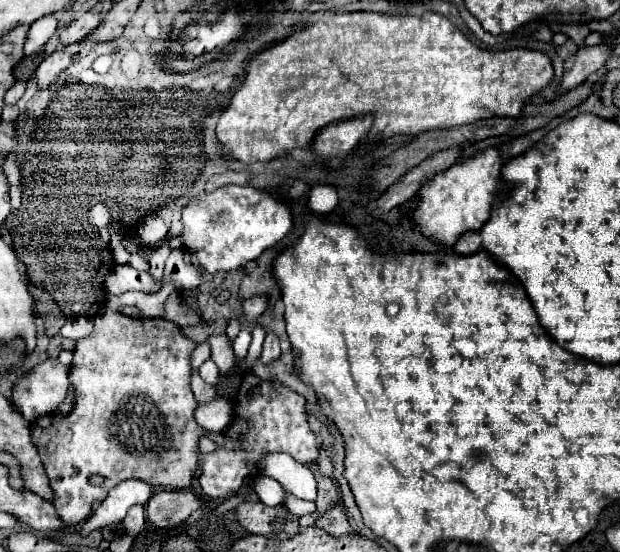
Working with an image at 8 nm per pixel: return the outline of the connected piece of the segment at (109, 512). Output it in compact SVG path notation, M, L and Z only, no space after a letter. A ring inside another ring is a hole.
M126 479L110 489L108 497L100 503L96 513L84 521L80 527L80 535L90 535L94 529L102 529L106 525L118 523L126 517L126 511L136 503L148 503L148 499L158 491L154 485L148 485L140 479Z

